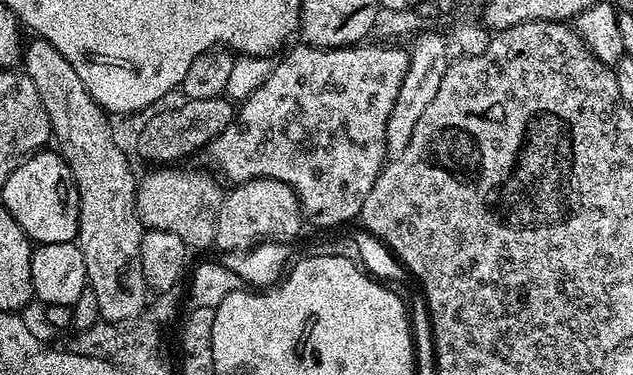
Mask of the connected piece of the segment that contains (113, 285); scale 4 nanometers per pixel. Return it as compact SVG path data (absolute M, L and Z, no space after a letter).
M32 39L29 45L27 42L22 53L22 69L34 83L42 99L42 107L46 107L55 148L67 161L76 184L80 200L78 244L82 251L82 259L86 263L88 285L94 289L95 297L98 299L100 316L108 322L122 322L139 317L150 301L150 290L142 275L140 254L146 227L136 213L138 177L137 174L132 174L132 165L128 162L123 147L116 142L111 127L108 126L109 114L89 95L86 83L78 79L78 71L74 71L74 67L66 63L66 55L62 55L62 51L58 51L58 47L54 47L49 41Z

